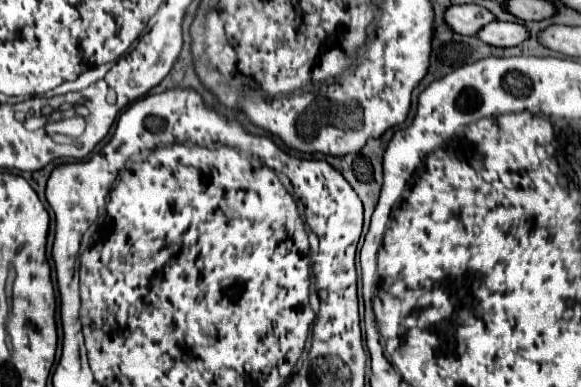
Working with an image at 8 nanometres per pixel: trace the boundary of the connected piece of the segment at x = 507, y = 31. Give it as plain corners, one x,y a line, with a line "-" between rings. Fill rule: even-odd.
491,22
481,32
477,32
477,38
489,46
517,46
527,38
527,28
517,22

